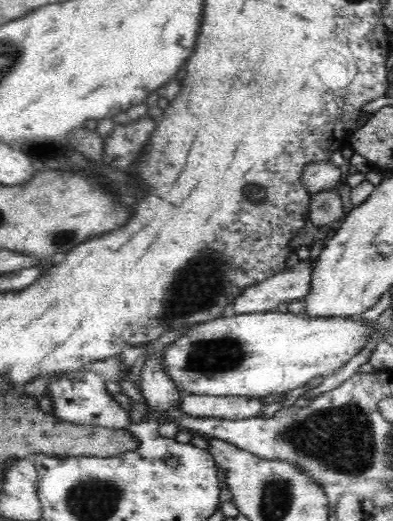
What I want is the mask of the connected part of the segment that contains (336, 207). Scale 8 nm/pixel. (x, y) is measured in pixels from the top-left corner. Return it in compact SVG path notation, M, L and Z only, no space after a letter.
M337 190L318 192L310 196L310 222L314 226L328 226L343 216L342 199Z

